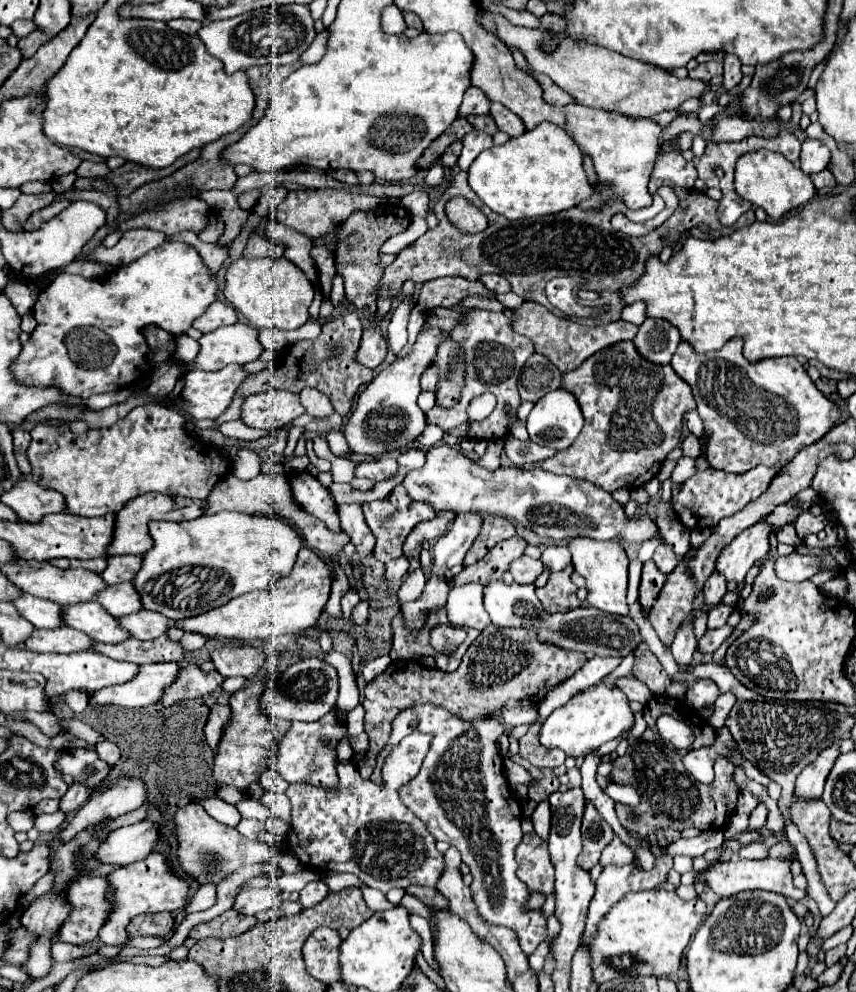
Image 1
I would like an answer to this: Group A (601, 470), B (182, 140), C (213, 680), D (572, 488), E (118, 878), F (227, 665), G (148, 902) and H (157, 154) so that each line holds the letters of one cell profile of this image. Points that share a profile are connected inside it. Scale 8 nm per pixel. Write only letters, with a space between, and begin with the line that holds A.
A
B H
C
D
E G
F

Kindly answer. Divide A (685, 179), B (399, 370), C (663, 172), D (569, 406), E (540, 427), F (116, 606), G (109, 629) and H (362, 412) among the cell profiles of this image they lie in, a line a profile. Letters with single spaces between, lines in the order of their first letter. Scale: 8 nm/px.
A C
B H
D E
F
G

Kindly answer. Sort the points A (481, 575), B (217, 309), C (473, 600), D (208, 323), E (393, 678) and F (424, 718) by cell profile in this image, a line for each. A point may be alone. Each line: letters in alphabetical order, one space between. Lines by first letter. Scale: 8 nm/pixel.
A
B D
C
E
F

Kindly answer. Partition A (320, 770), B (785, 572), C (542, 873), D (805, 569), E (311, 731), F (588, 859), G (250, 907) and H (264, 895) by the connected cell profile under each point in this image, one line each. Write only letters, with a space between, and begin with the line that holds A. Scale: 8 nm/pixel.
A E
B D
C
F
G H

